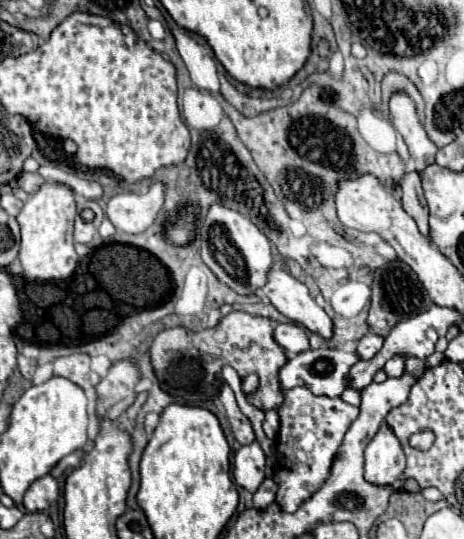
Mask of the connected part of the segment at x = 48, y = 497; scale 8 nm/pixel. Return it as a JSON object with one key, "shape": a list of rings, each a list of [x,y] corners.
{"shape":[[[52,476],[38,478],[26,490],[24,508],[28,512],[42,512],[42,510],[50,508],[50,502],[54,502],[58,498],[58,494],[60,494],[60,488],[58,488],[58,480],[56,478],[52,478]]]}

